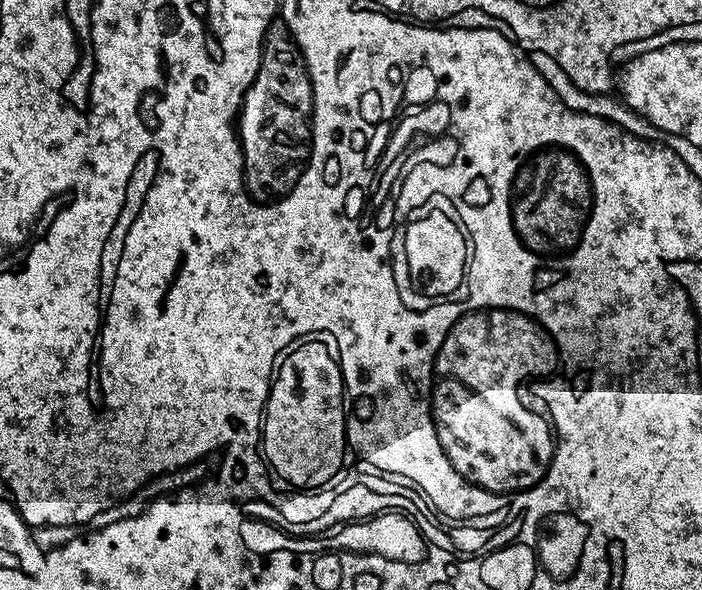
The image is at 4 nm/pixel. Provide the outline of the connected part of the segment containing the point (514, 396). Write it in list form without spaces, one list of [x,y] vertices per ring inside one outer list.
[[[482,308],[479,312],[465,312],[463,316],[459,316],[445,331],[444,341],[438,350],[434,365],[434,383],[430,393],[432,421],[436,427],[438,442],[446,454],[446,458],[450,458],[450,466],[454,466],[454,470],[458,470],[461,480],[468,480],[480,488],[485,488],[487,492],[515,494],[534,487],[543,478],[552,461],[554,434],[550,429],[549,421],[543,415],[540,417],[538,413],[531,412],[530,409],[522,406],[519,388],[523,380],[528,380],[531,376],[544,376],[547,372],[554,371],[555,368],[557,371],[558,353],[555,342],[553,342],[551,336],[542,331],[536,321],[531,320],[529,316],[524,316],[521,312],[512,312],[509,308]]]

